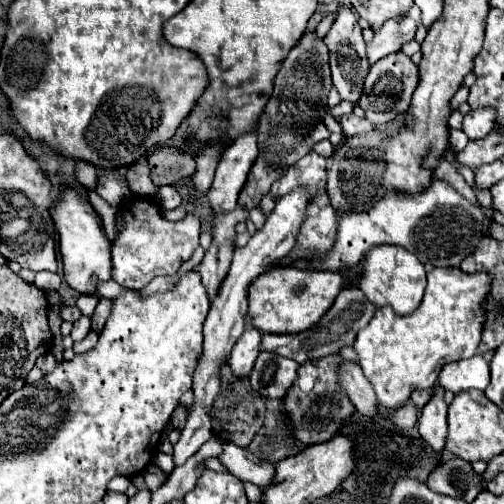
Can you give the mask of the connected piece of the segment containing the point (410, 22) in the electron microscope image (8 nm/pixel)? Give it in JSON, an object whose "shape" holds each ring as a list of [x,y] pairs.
{"shape":[[[414,5],[408,15],[398,17],[394,21],[386,21],[380,31],[374,33],[372,43],[368,45],[368,59],[370,63],[376,63],[378,59],[396,53],[402,49],[404,43],[414,39],[416,29],[422,25],[420,21],[420,9]]]}

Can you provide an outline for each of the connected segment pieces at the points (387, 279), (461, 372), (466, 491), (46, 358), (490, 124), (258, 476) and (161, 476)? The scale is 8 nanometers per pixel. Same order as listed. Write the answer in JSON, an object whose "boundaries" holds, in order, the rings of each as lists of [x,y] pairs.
{"boundaries":[[[[394,245],[374,247],[364,255],[364,271],[360,277],[360,291],[376,307],[392,307],[396,315],[410,315],[422,301],[426,287],[426,271],[416,255]]],[[[474,355],[464,361],[446,363],[438,375],[438,385],[444,391],[460,393],[468,389],[486,389],[490,383],[488,363],[482,355]]],[[[462,459],[440,463],[440,467],[430,473],[426,485],[440,495],[450,495],[468,503],[472,503],[482,491],[482,487],[478,487],[478,475],[472,471],[472,465],[464,463]]],[[[51,352],[39,357],[35,363],[35,366],[41,370],[43,376],[50,374],[55,369],[56,365],[57,362]]],[[[480,107],[478,111],[470,111],[468,115],[464,115],[462,131],[468,135],[470,141],[476,141],[484,139],[494,129],[494,125],[494,111],[490,111],[490,107]]],[[[224,443],[224,453],[220,455],[220,461],[232,475],[236,475],[242,481],[250,481],[258,487],[268,487],[272,483],[274,463],[262,461],[234,443]]],[[[145,471],[143,477],[146,485],[151,491],[156,490],[167,479],[167,476],[163,471],[157,472]]]]}

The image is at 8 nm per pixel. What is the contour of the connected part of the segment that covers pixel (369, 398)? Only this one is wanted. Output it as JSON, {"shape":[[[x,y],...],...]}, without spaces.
{"shape":[[[344,363],[340,367],[340,379],[346,395],[350,395],[350,401],[362,415],[378,415],[374,389],[356,363]]]}

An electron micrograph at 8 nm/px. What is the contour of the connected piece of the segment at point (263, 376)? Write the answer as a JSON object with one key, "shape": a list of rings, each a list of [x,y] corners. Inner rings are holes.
{"shape":[[[262,351],[250,373],[252,389],[268,399],[282,399],[296,379],[298,363],[292,359]]]}

